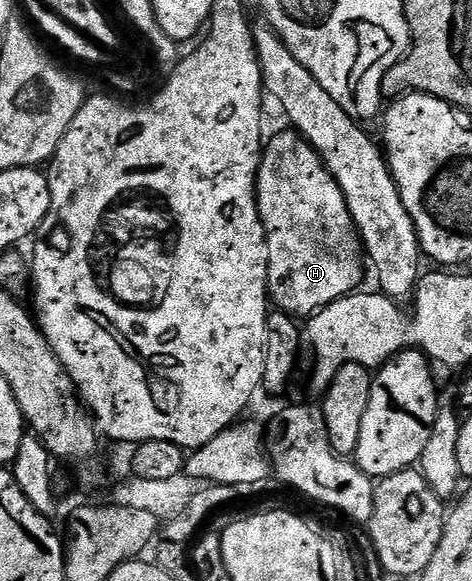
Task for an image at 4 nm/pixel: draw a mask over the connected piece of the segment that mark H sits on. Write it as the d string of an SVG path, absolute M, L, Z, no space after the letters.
M294 129L279 131L275 136L266 140L263 157L259 160L259 178L255 181L255 194L259 200L259 216L263 222L263 228L267 234L267 293L270 302L278 310L283 311L292 317L310 317L319 310L320 307L328 307L333 301L343 299L346 295L360 290L359 282L363 279L363 261L365 265L365 252L363 244L360 242L360 235L355 228L353 217L350 216L349 206L342 195L337 181L331 176L329 169L323 163L322 157L315 151L313 145L304 139Z

